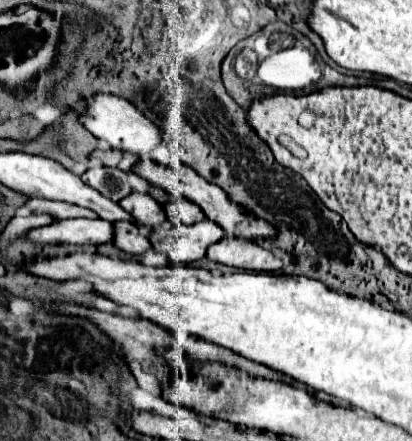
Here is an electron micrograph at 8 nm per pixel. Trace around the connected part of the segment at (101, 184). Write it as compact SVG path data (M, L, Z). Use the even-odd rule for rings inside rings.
M96 166L96 168L86 170L82 174L82 180L114 202L122 200L124 196L128 196L132 192L130 182L128 182L128 172L124 172L120 168Z

